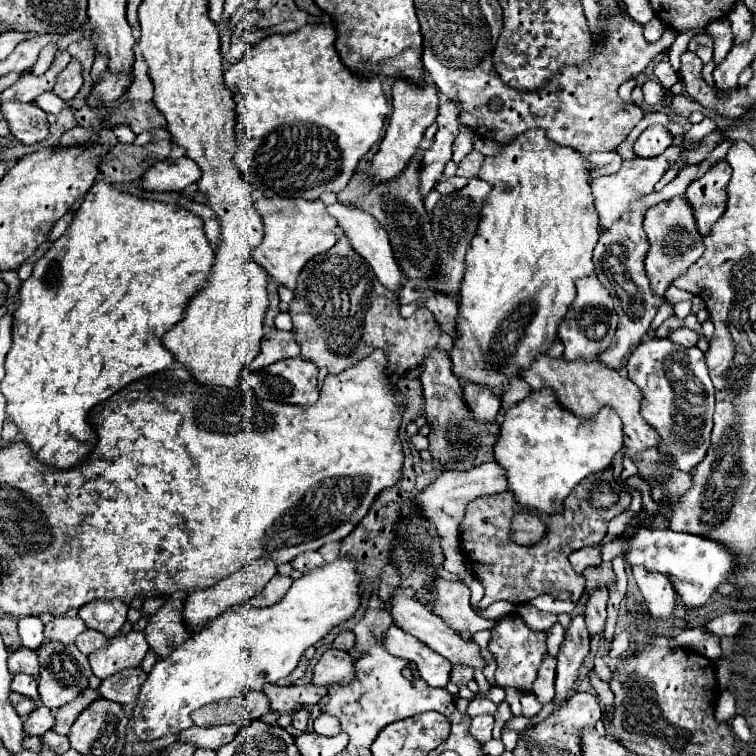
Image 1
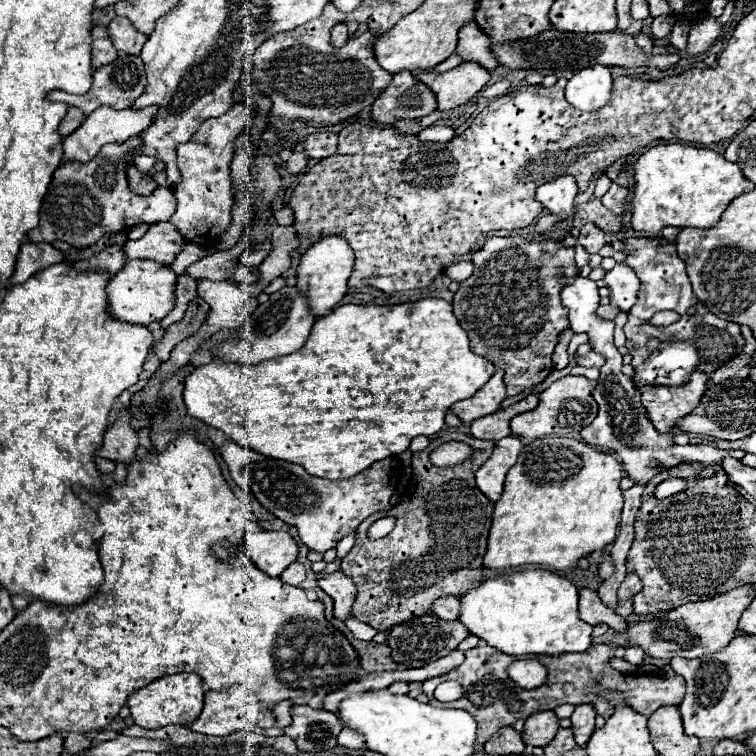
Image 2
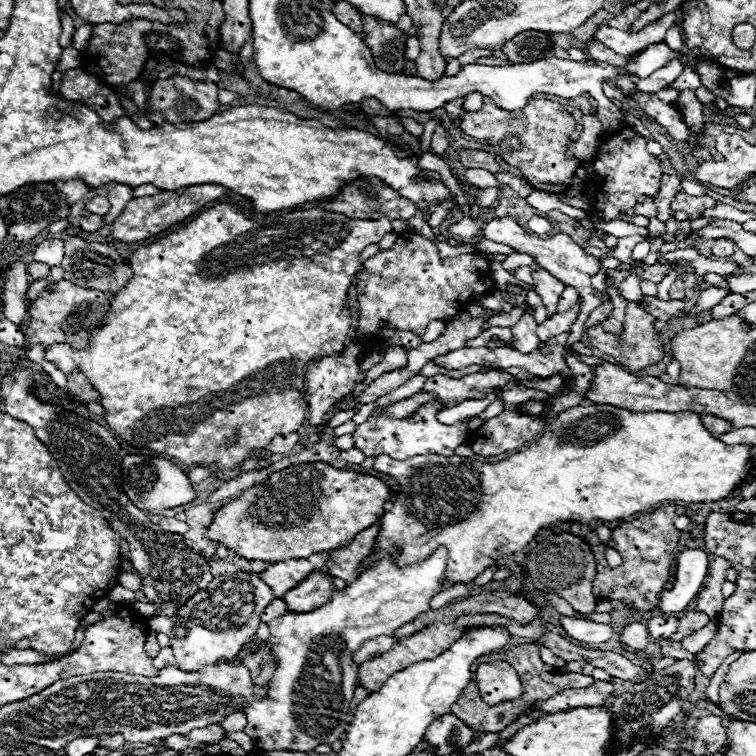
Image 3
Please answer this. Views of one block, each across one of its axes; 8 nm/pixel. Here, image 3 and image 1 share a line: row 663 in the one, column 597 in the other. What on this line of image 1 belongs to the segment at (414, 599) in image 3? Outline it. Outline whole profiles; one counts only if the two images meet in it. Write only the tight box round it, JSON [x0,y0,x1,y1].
[558,274,616,362]

